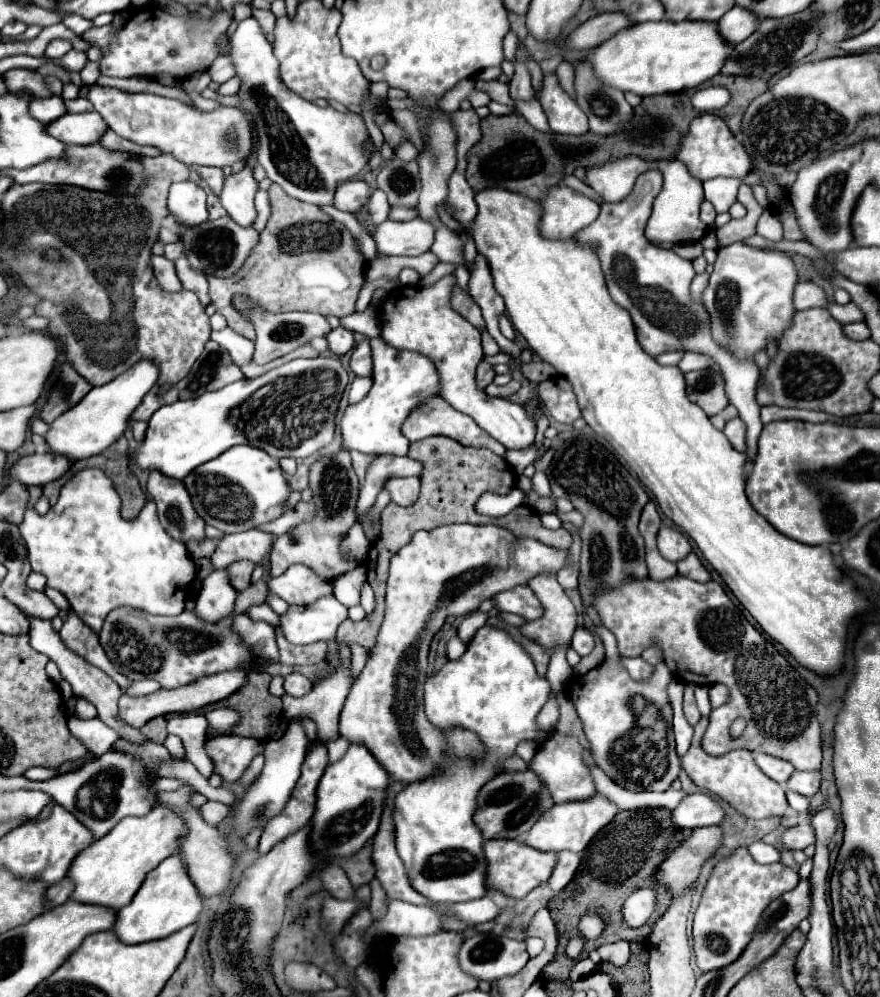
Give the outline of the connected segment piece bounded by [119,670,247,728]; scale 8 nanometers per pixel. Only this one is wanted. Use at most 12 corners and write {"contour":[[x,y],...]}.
{"contour":[[221,672],[175,690],[119,698],[141,728],[169,712],[195,712],[231,696],[247,672]]}

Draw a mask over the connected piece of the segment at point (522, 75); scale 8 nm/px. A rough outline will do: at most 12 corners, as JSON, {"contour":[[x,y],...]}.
{"contour":[[523,62],[515,64],[509,82],[513,100],[533,98],[531,76]]}

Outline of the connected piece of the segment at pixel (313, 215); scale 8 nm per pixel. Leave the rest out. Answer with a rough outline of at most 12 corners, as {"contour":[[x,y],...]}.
{"contour":[[271,184],[245,264],[207,276],[211,304],[255,340],[233,296],[273,314],[355,310],[351,232]]}

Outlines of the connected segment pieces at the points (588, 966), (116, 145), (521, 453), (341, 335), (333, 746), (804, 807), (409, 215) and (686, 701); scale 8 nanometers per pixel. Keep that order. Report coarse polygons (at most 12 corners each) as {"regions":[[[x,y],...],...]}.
{"regions":[[[579,958],[571,970],[569,980],[585,978],[593,972],[589,958]],[[111,130],[101,136],[99,144],[109,150],[133,154],[135,144],[119,138]],[[535,446],[507,450],[503,458],[515,474],[535,462]],[[335,328],[327,336],[337,356],[353,348],[353,332]],[[339,736],[327,742],[329,762],[339,760],[347,752],[349,744]],[[787,792],[787,800],[795,812],[809,810],[809,798]],[[391,208],[389,218],[397,222],[413,220],[417,210]],[[685,684],[683,712],[691,726],[701,718],[695,706],[693,684]]]}

